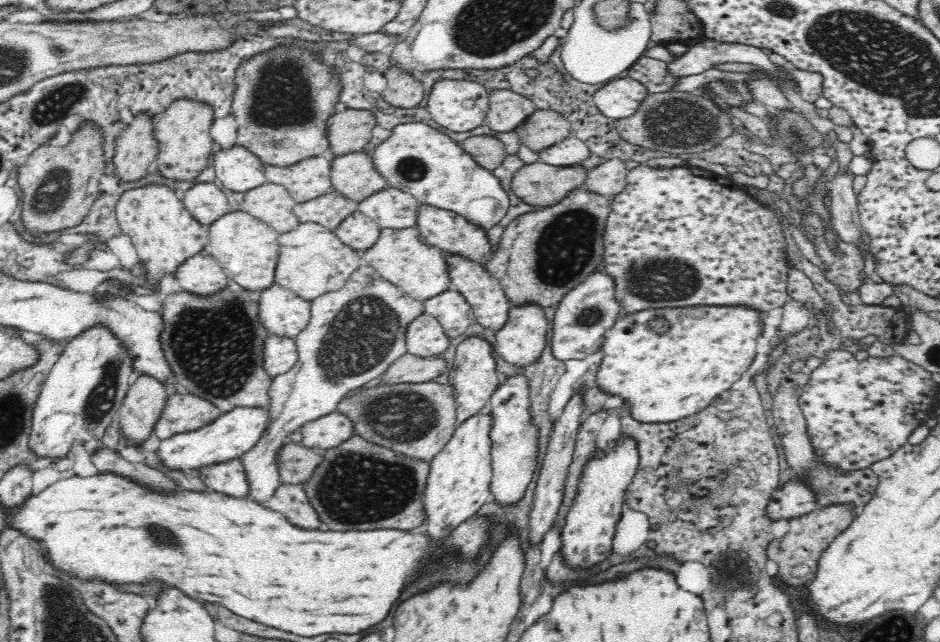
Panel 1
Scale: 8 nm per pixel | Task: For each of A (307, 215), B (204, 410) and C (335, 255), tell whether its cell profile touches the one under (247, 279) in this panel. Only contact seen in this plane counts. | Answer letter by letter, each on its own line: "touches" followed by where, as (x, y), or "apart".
A: apart
B: apart
C: touches (277, 258)

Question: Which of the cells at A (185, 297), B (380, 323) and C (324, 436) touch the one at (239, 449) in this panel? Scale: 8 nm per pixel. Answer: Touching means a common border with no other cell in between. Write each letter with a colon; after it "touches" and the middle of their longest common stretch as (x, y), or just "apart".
A: touches (244, 405)
B: touches (261, 435)
C: apart

